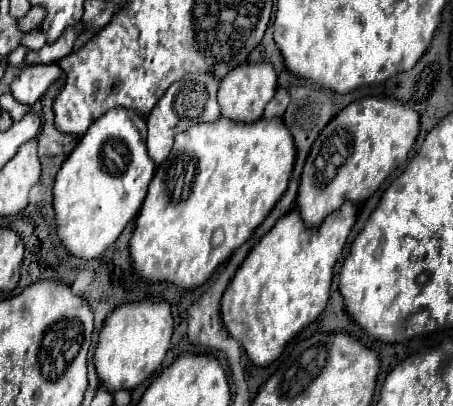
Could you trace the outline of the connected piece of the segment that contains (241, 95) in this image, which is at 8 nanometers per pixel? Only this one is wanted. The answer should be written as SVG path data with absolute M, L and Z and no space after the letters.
M260 61L260 63L238 65L226 73L218 89L218 103L222 107L222 117L252 123L262 117L264 107L274 97L274 93L276 93L276 73L274 73L272 63Z

